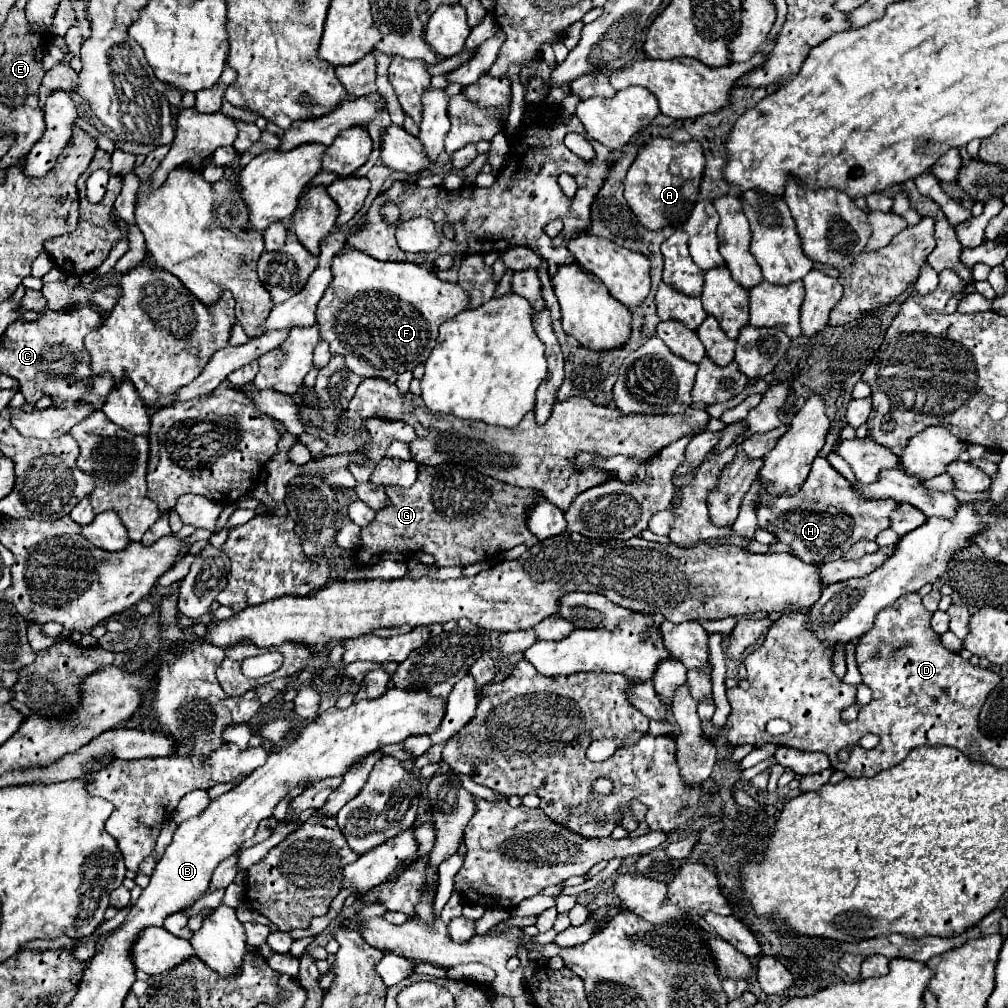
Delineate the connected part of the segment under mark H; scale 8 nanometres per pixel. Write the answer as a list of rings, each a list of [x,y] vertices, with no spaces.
[[[816,458],[808,478],[804,480],[804,484],[800,486],[800,490],[796,494],[780,494],[780,496],[772,498],[770,504],[758,504],[756,516],[758,516],[758,526],[764,530],[770,530],[780,542],[788,544],[792,548],[792,554],[796,554],[800,560],[804,560],[808,564],[818,566],[820,562],[840,558],[860,538],[876,540],[876,536],[882,530],[890,528],[890,524],[892,524],[890,514],[896,508],[898,508],[898,504],[894,500],[864,500],[862,496],[856,496],[856,492],[852,492],[850,482],[844,476],[840,476],[826,462],[826,458]]]

